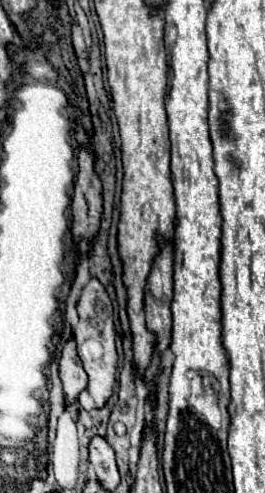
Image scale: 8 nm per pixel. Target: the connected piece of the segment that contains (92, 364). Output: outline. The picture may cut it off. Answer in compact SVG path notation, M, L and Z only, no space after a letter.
M91 278L91 282L83 288L79 304L79 324L75 326L73 334L77 340L77 352L83 360L85 372L89 376L89 394L95 400L95 406L101 408L107 398L113 392L115 384L115 368L117 368L117 350L115 350L115 328L113 328L113 306L111 300L103 288L103 284L97 278Z

